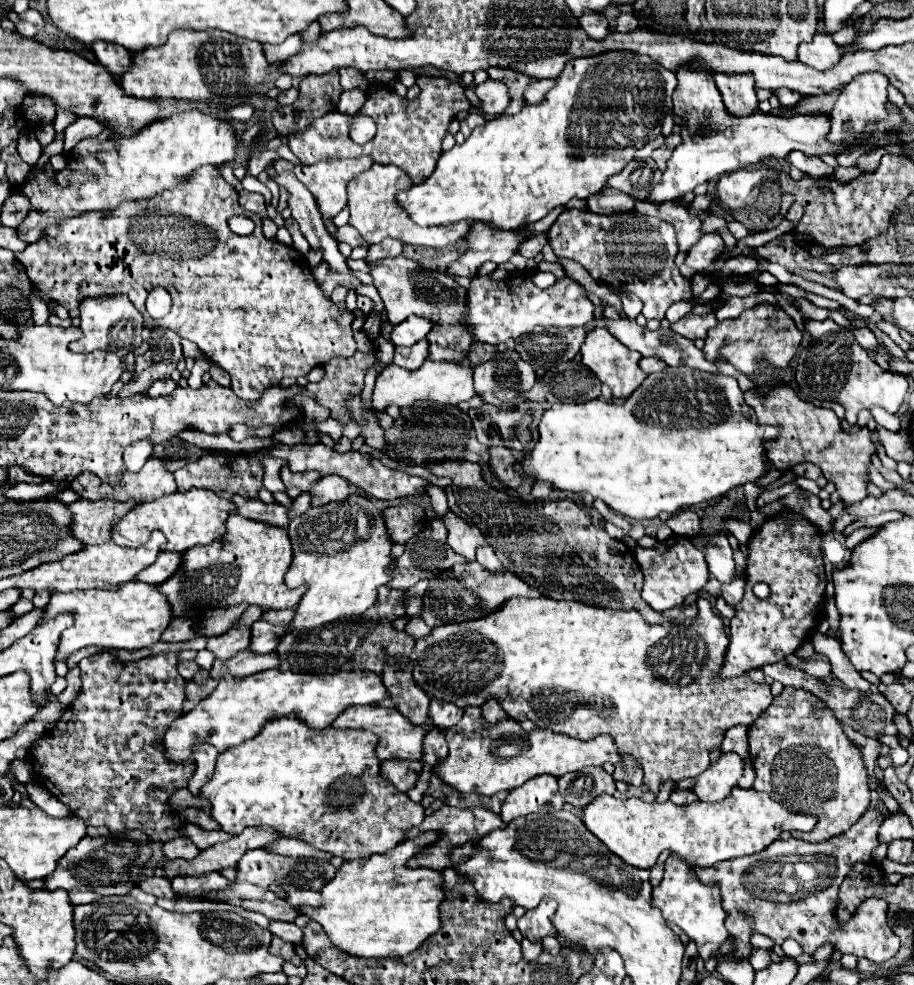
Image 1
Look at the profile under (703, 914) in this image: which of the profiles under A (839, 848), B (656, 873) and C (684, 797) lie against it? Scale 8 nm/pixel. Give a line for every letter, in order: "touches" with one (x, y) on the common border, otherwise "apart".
A: touches (719, 895)
B: touches (663, 871)
C: apart

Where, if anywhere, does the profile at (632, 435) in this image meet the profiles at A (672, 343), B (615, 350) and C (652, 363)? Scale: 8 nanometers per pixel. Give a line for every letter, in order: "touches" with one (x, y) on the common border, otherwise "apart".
A: touches (694, 369)
B: touches (636, 387)
C: touches (657, 371)

